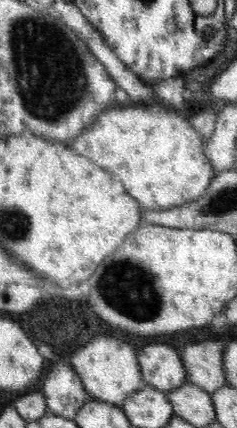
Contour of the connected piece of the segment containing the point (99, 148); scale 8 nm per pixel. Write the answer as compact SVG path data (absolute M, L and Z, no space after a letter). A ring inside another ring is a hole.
M162 104L146 107L116 105L104 111L73 141L75 150L106 171L120 177L124 189L139 203L142 210L165 210L200 198L212 183L215 173L204 153L206 141L198 130L182 118L176 109Z

